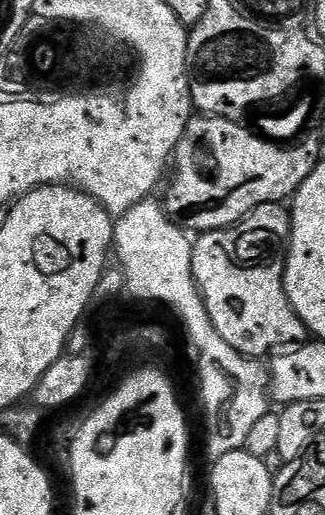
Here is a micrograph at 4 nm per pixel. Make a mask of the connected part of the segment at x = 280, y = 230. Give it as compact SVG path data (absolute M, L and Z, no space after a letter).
M271 201L247 213L229 229L199 234L192 246L192 277L204 297L210 323L230 347L246 357L264 359L273 351L309 340L308 326L294 311L284 290L286 242L291 235L289 210Z

